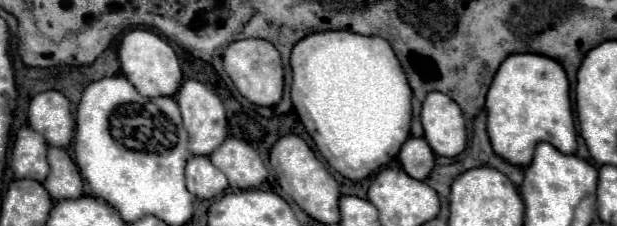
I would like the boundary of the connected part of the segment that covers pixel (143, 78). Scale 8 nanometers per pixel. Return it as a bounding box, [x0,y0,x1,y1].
[119,30,181,96]

